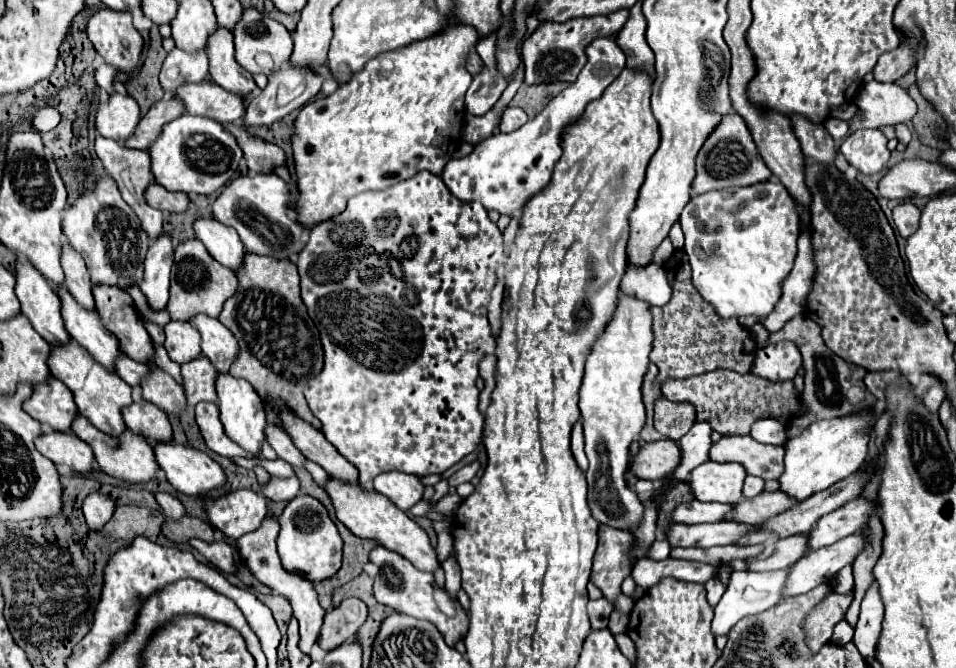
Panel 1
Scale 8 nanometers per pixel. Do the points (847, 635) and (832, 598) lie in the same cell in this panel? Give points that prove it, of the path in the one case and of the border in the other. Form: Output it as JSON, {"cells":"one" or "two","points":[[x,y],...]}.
{"cells":"two","points":[[830,642],[831,637],[834,633],[834,628],[839,624],[839,621],[842,621],[845,618]]}

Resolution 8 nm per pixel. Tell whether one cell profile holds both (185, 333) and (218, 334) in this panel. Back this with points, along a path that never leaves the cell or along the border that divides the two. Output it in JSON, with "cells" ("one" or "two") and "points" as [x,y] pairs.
{"cells":"two","points":[[190,321],[193,325],[195,325],[195,327],[197,327],[198,332],[200,333],[202,339],[202,354]]}

